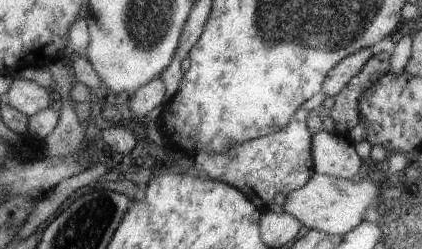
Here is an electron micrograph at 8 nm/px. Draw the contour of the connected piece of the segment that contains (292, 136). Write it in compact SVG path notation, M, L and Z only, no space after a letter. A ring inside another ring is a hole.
M297 109L282 129L267 136L228 146L221 153L198 152L190 158L194 172L204 172L206 178L226 182L244 193L260 212L266 212L276 193L284 196L306 184L311 176L310 133L306 129L306 111Z

